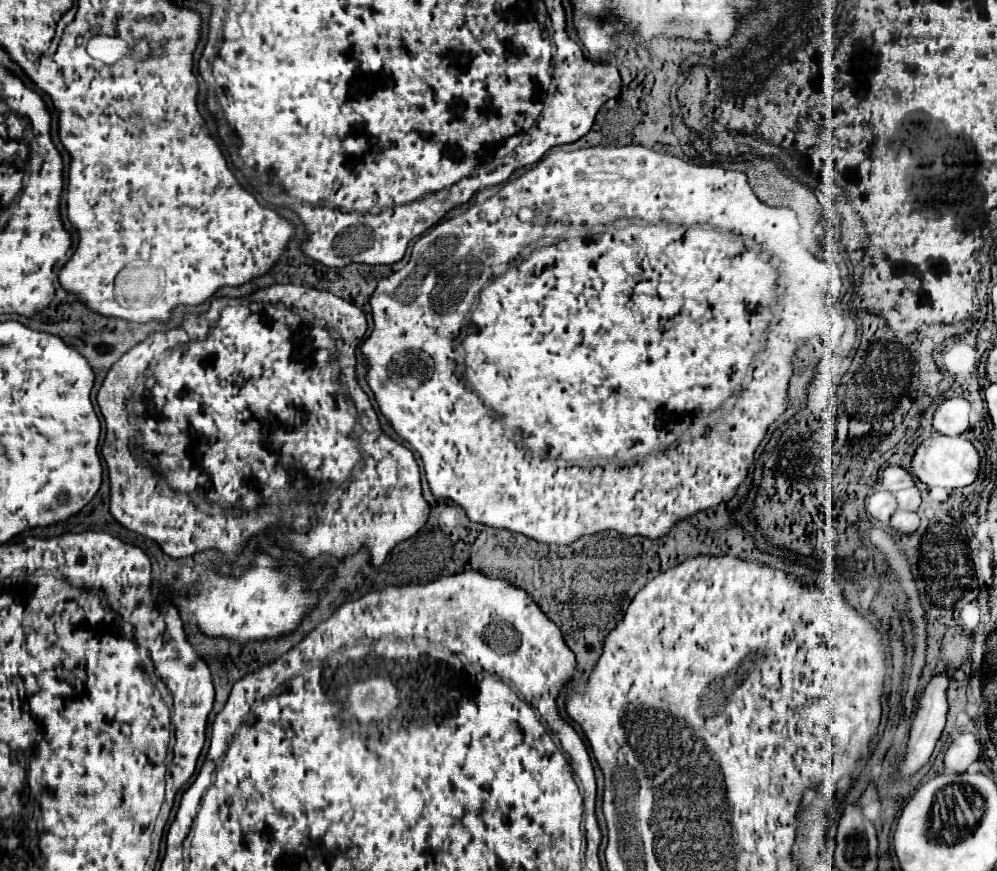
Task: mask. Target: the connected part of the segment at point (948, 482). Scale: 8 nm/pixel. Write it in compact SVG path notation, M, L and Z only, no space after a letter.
M932 423L932 433L929 439L925 439L913 453L911 459L911 475L917 477L925 485L943 485L947 489L959 489L975 481L977 469L979 469L979 455L965 437L960 435L939 435L934 433Z

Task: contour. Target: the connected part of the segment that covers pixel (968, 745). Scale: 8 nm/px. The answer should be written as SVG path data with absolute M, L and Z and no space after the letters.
M973 733L957 735L943 759L943 773L965 773L969 769L975 769L979 761L979 741Z

